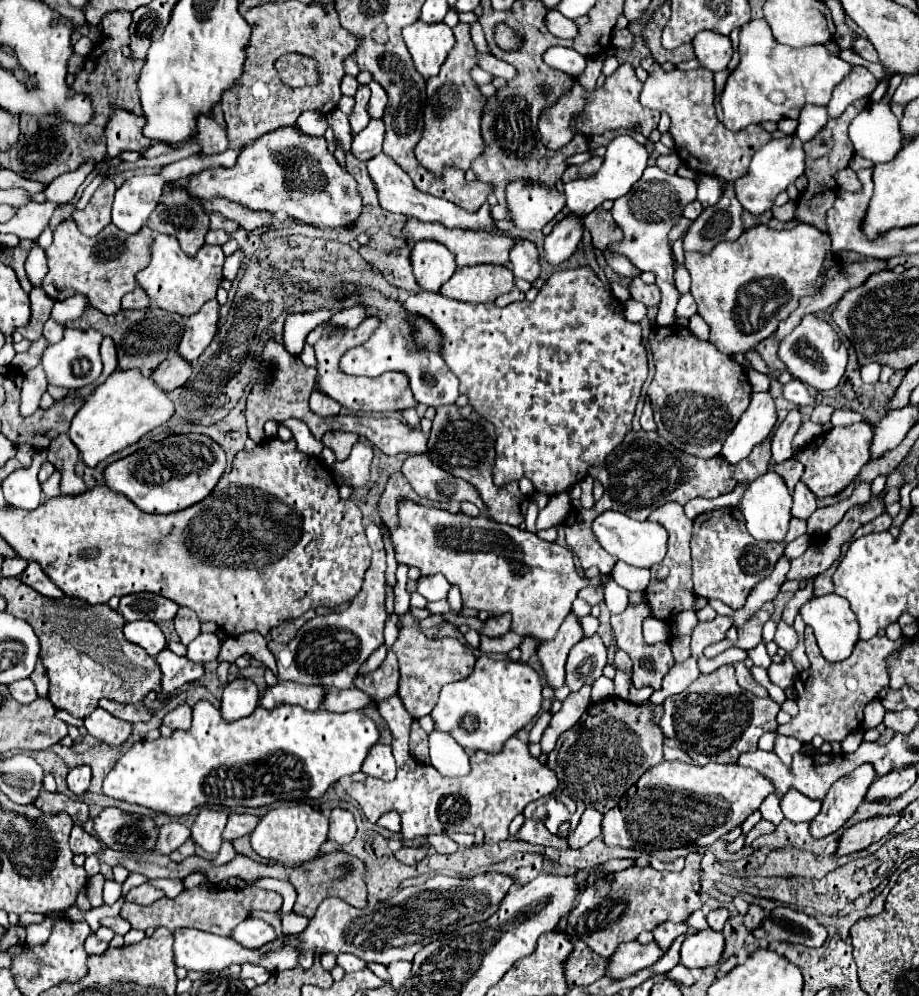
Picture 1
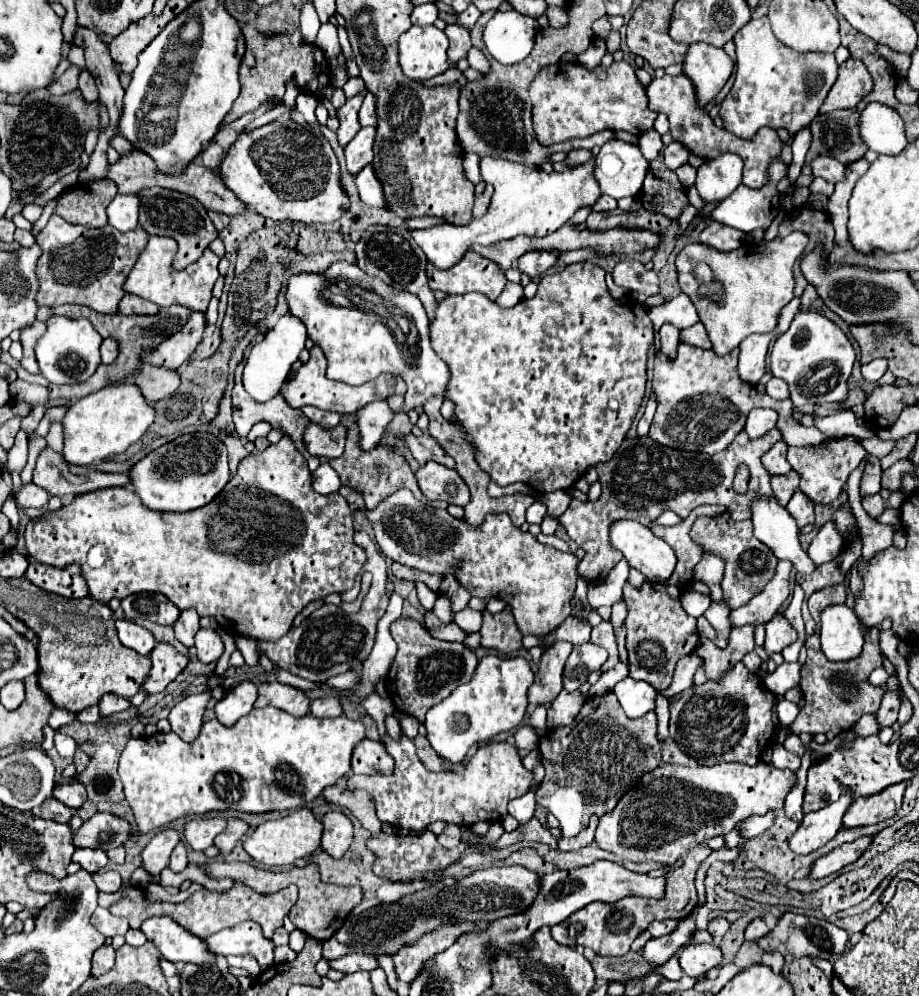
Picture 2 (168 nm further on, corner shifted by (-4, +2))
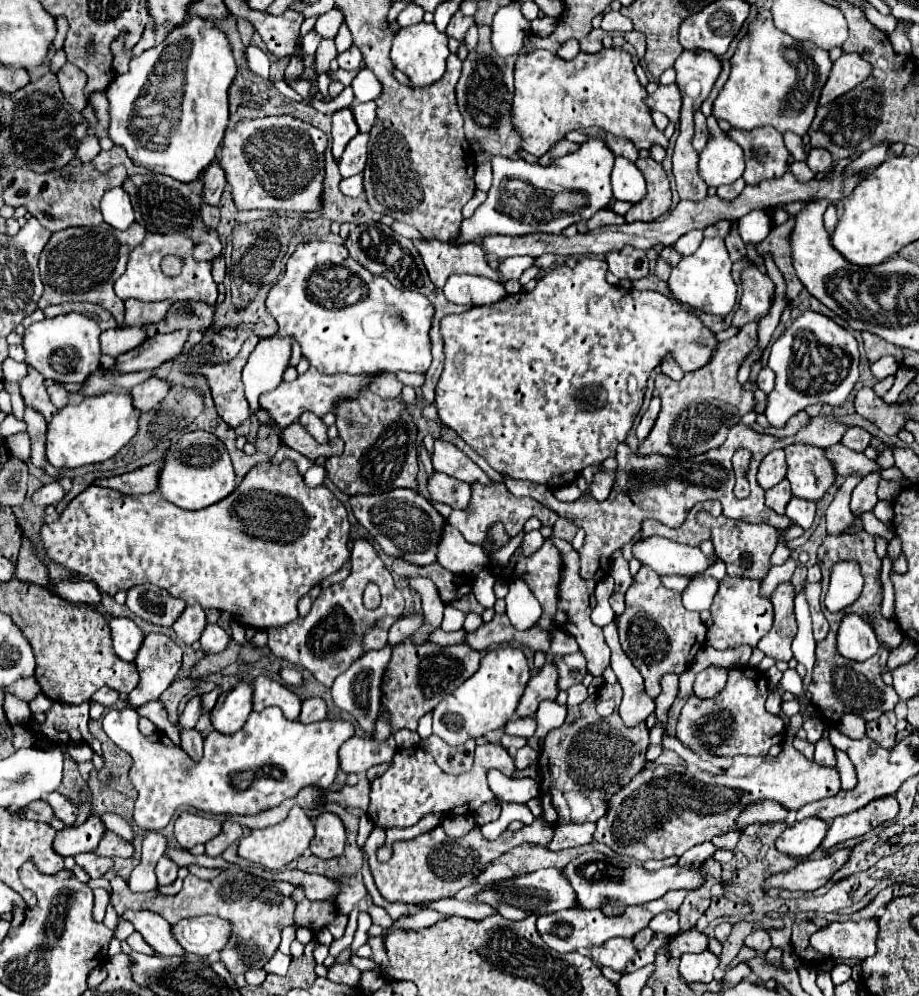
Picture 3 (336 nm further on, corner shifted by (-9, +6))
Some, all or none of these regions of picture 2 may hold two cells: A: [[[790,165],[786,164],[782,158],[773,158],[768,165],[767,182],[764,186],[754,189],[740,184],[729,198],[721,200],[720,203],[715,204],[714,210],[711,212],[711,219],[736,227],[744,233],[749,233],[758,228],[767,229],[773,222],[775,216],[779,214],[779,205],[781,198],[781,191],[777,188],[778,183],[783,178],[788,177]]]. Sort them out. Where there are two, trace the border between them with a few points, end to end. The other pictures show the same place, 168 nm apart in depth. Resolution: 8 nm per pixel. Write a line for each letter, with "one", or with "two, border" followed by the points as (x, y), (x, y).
A: one

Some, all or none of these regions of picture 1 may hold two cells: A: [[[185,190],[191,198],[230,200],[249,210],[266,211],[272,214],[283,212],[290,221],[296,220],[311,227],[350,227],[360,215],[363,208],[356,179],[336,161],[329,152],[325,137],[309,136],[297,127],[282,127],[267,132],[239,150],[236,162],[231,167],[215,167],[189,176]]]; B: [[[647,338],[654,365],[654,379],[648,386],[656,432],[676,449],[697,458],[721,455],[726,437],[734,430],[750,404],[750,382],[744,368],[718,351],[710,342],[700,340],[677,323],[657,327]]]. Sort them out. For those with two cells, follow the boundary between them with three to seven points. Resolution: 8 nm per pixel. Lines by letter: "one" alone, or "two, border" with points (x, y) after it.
A: one
B: one

